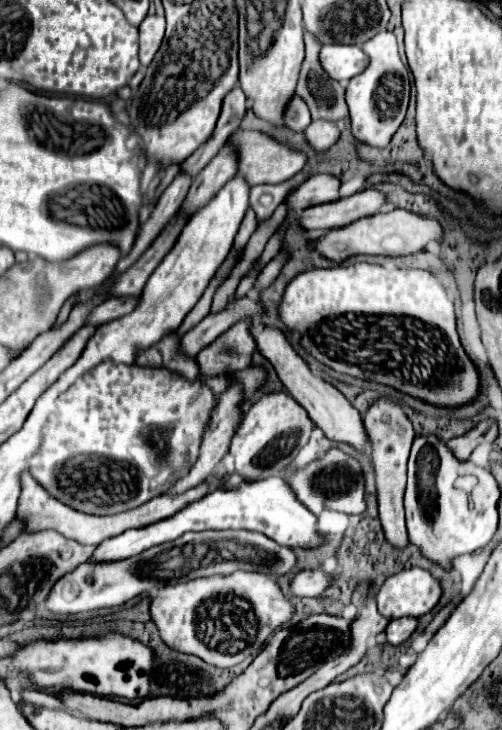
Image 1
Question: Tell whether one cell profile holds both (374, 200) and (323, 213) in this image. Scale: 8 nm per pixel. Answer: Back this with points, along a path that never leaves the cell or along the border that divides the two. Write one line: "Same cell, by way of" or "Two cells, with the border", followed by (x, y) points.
Same cell, by way of (348, 206)

